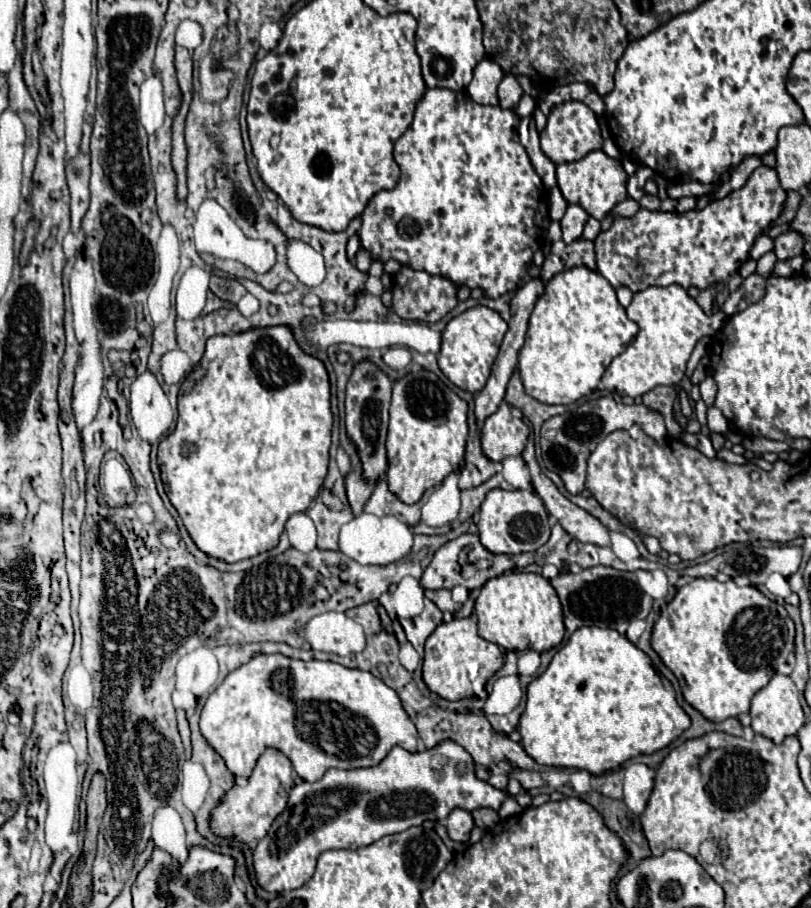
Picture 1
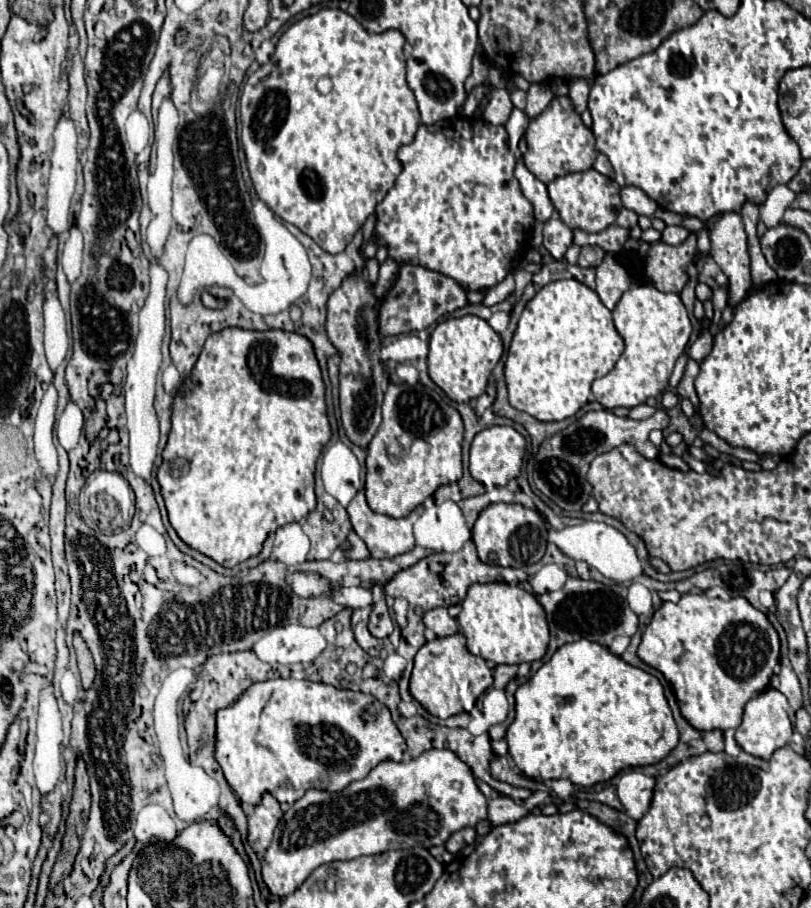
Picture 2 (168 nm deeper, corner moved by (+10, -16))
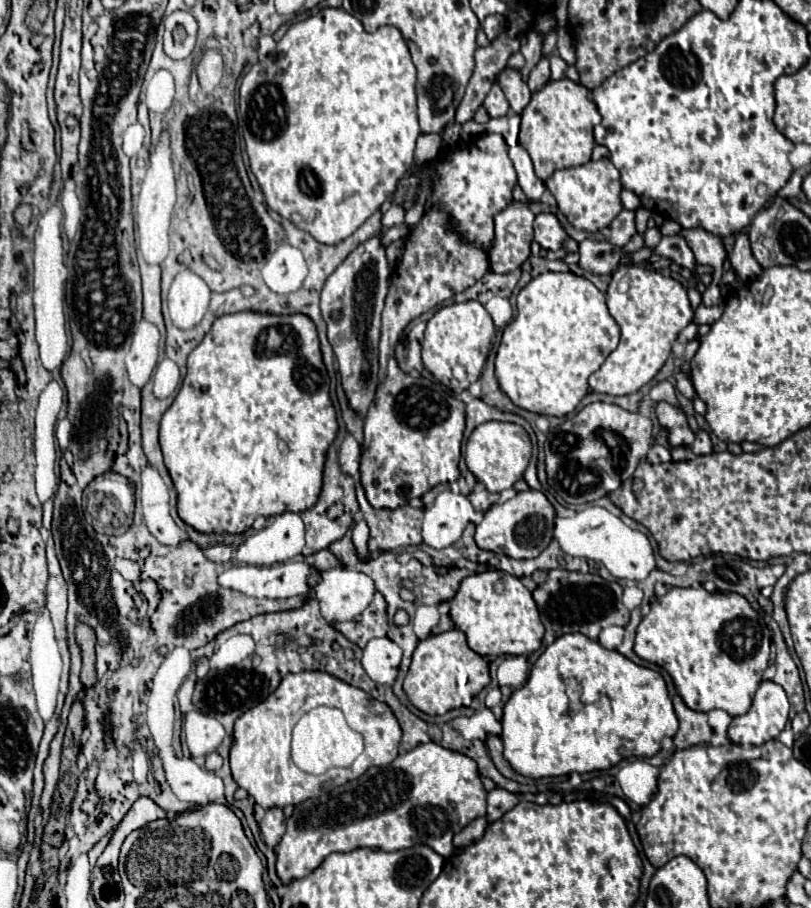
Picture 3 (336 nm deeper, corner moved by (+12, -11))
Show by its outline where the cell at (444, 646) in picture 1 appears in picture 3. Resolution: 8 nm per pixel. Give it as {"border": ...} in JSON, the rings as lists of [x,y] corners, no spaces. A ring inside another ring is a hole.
{"border":[[[459,629],[431,635],[419,641],[413,651],[413,663],[403,681],[409,701],[427,715],[443,715],[455,707],[469,707],[477,693],[489,685],[487,661],[469,649]]]}

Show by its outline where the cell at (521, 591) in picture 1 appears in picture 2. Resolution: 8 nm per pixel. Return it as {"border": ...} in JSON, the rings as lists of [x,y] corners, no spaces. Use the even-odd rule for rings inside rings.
{"border":[[[505,582],[473,584],[463,600],[463,610],[457,616],[457,624],[467,638],[467,650],[491,664],[521,664],[541,660],[549,644],[549,628],[545,610],[537,598],[525,592],[521,586],[509,586]]]}

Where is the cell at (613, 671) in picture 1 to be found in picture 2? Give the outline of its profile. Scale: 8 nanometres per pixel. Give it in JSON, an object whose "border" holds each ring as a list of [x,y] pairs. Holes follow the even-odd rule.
{"border":[[[591,640],[563,644],[531,680],[519,686],[515,700],[517,714],[513,724],[507,728],[505,740],[515,764],[533,780],[567,778],[577,786],[595,786],[611,780],[625,768],[647,766],[663,760],[679,742],[679,732],[659,680]]]}

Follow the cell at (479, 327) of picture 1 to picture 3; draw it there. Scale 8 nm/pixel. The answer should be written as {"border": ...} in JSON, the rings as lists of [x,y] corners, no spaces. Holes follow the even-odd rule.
{"border":[[[467,301],[467,303],[451,303],[435,311],[435,315],[427,321],[425,337],[421,341],[421,357],[425,369],[445,387],[449,387],[455,393],[461,393],[463,387],[453,377],[451,367],[455,363],[461,363],[467,371],[467,379],[473,383],[479,379],[481,369],[485,365],[491,339],[495,335],[495,325],[491,315],[485,311],[485,307],[479,301]]]}

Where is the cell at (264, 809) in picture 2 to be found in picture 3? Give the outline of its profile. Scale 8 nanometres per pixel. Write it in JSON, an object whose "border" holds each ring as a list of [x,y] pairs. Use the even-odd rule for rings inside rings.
{"border":[[[269,809],[265,813],[259,827],[261,827],[261,835],[263,835],[263,841],[267,843],[267,847],[275,849],[279,845],[279,839],[283,837],[283,831],[285,831],[285,823],[287,823],[287,819],[281,809]]]}

